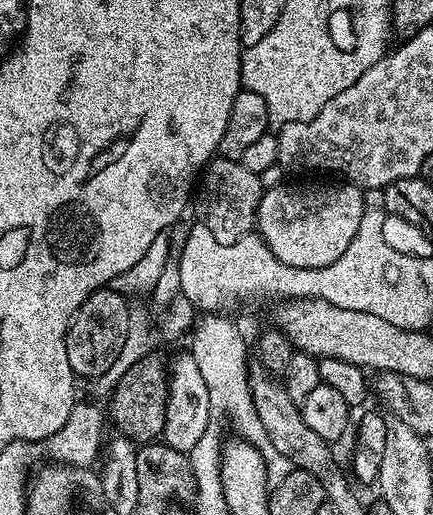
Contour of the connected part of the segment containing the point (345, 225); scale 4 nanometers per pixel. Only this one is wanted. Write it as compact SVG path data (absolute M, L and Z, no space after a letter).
M346 181L311 189L287 184L262 192L255 222L258 233L283 264L299 268L329 266L347 251L359 231L366 210L364 190Z

